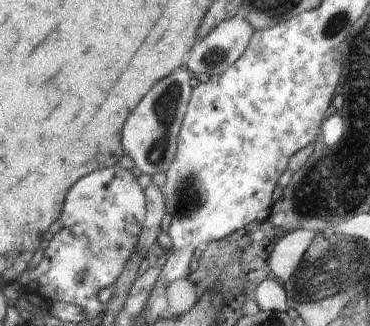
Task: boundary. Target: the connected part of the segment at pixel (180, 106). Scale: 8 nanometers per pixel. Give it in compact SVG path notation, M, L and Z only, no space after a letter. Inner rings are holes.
M177 69L171 77L163 79L153 87L153 91L145 97L137 113L129 119L127 129L123 131L124 148L129 156L133 156L142 173L157 175L168 173L175 161L180 142L180 133L184 119L190 108L194 92L191 79L195 75L187 69Z

